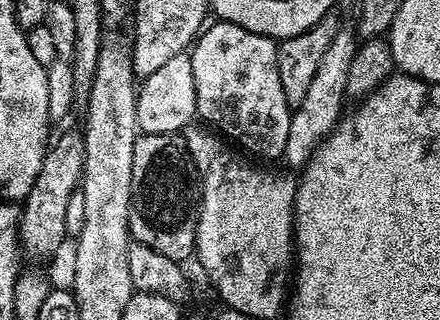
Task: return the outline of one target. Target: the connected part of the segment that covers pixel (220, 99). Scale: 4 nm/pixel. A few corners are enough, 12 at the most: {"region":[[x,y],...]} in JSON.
{"region":[[216,20],[189,49],[196,114],[282,158],[276,38]]}

